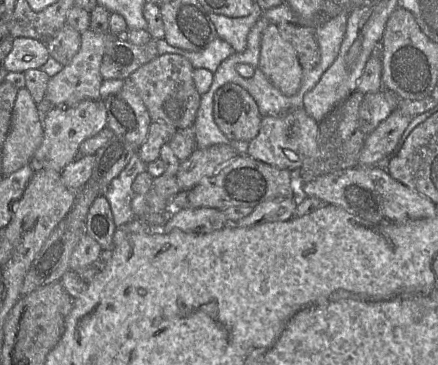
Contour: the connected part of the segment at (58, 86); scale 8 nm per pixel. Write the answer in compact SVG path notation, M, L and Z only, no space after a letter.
M88 29L80 34L81 45L72 61L50 78L46 91L46 100L52 106L75 105L83 100L101 99L100 87L104 80L100 74L100 66L110 34L94 32Z

